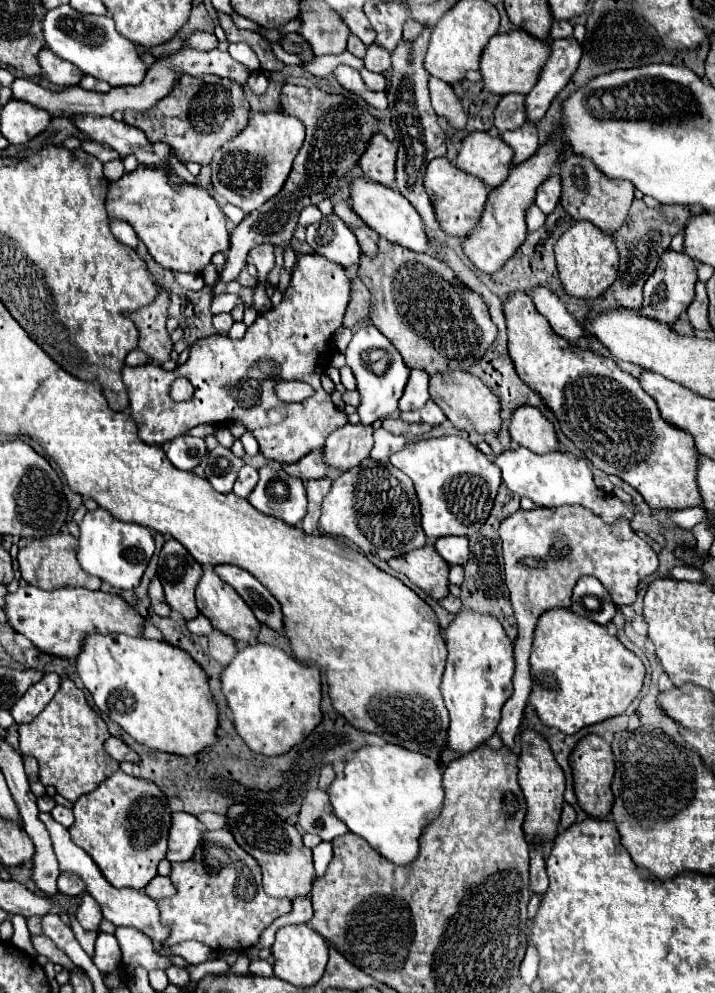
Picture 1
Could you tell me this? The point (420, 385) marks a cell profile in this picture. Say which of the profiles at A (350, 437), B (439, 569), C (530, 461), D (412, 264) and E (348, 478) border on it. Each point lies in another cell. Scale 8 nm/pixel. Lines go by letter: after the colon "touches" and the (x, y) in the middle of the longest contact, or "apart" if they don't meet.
A: apart
B: apart
C: apart
D: touches (421, 370)
E: apart

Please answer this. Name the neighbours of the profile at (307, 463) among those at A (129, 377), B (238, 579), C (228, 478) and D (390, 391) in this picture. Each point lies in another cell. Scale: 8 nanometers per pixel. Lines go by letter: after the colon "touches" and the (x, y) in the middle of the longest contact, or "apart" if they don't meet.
A: touches (301, 457)
B: apart
C: apart
D: apart

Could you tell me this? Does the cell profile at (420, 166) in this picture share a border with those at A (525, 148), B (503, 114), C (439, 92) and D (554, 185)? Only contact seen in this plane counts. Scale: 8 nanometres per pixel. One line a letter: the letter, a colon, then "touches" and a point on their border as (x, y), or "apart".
A: apart
B: apart
C: touches (430, 98)
D: apart

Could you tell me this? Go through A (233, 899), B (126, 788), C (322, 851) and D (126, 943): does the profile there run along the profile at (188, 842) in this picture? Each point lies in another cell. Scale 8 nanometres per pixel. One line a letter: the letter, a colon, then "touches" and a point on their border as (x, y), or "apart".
A: touches (194, 852)
B: touches (167, 835)
C: apart
D: apart

